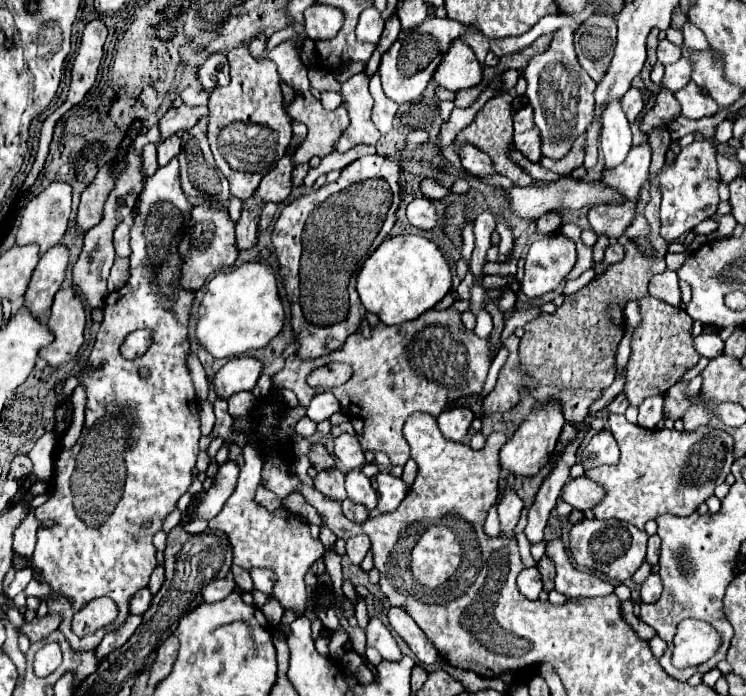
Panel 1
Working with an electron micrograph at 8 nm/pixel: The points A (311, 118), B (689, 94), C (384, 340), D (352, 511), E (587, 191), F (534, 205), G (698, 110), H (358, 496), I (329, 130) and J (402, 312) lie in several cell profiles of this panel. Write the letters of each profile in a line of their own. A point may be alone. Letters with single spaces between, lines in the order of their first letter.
A I
B G
C
D
E F
H
J

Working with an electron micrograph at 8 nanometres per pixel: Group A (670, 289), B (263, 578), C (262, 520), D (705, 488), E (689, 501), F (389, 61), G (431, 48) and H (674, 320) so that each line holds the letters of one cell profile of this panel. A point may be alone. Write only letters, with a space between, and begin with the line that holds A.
A
B
C
D E
F G
H

